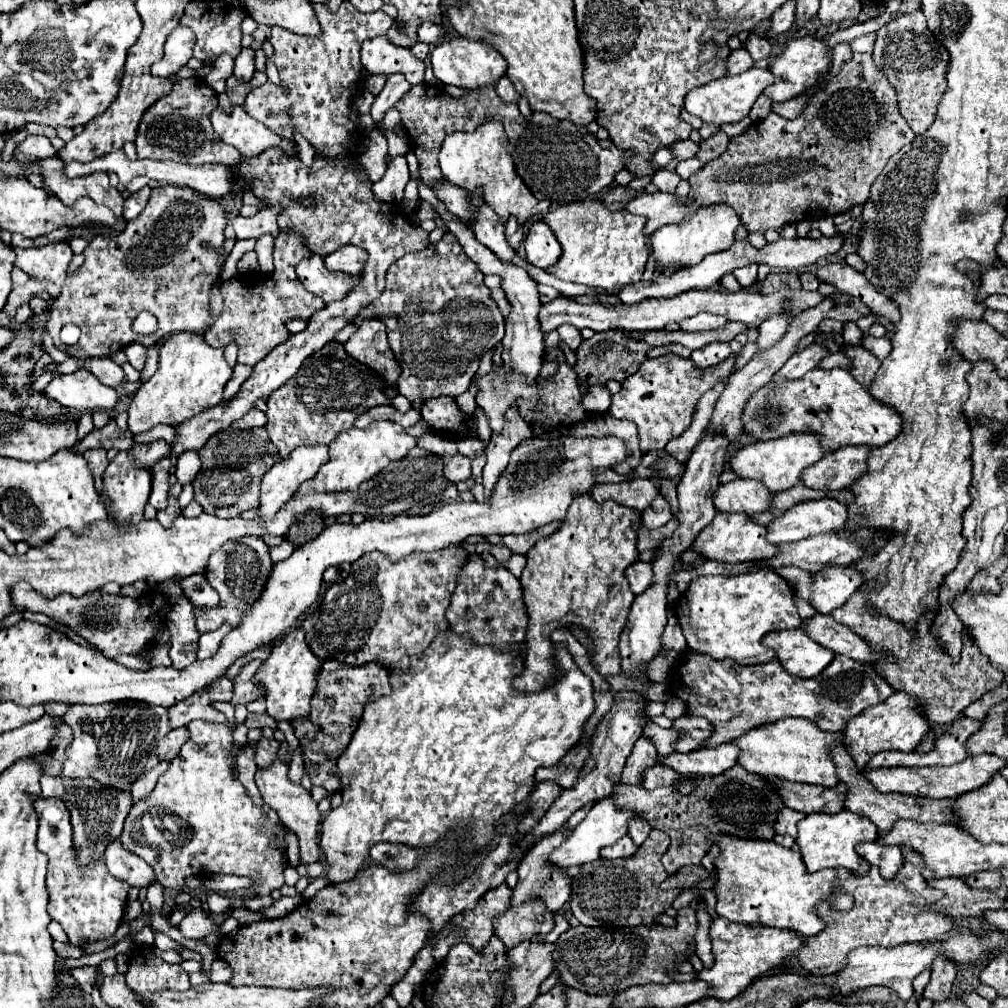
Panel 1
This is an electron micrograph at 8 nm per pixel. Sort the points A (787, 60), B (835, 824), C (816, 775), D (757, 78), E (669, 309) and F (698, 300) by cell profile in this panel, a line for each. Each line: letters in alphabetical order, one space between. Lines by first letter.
A
B
C
D
E F

